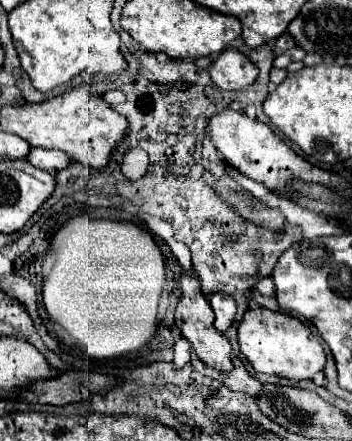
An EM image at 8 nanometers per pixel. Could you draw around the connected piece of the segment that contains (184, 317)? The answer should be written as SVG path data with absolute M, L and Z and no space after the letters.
M181 272L181 298L175 308L175 322L181 330L181 334L191 342L195 354L199 356L201 362L207 366L219 370L219 372L231 372L233 362L231 362L231 344L223 332L219 332L213 326L213 310L205 298L205 294L199 288L199 278L195 274L185 274Z

